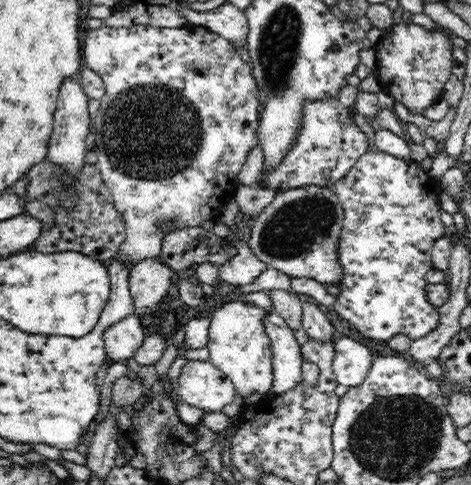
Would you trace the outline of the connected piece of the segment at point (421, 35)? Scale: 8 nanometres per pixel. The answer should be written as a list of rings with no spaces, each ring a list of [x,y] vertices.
[[[416,23],[392,24],[374,46],[377,60],[376,75],[382,84],[382,90],[393,96],[396,102],[406,106],[408,111],[422,115],[430,103],[442,96],[450,71],[454,67],[454,46],[449,39],[450,33],[452,32],[443,27],[428,31]]]

